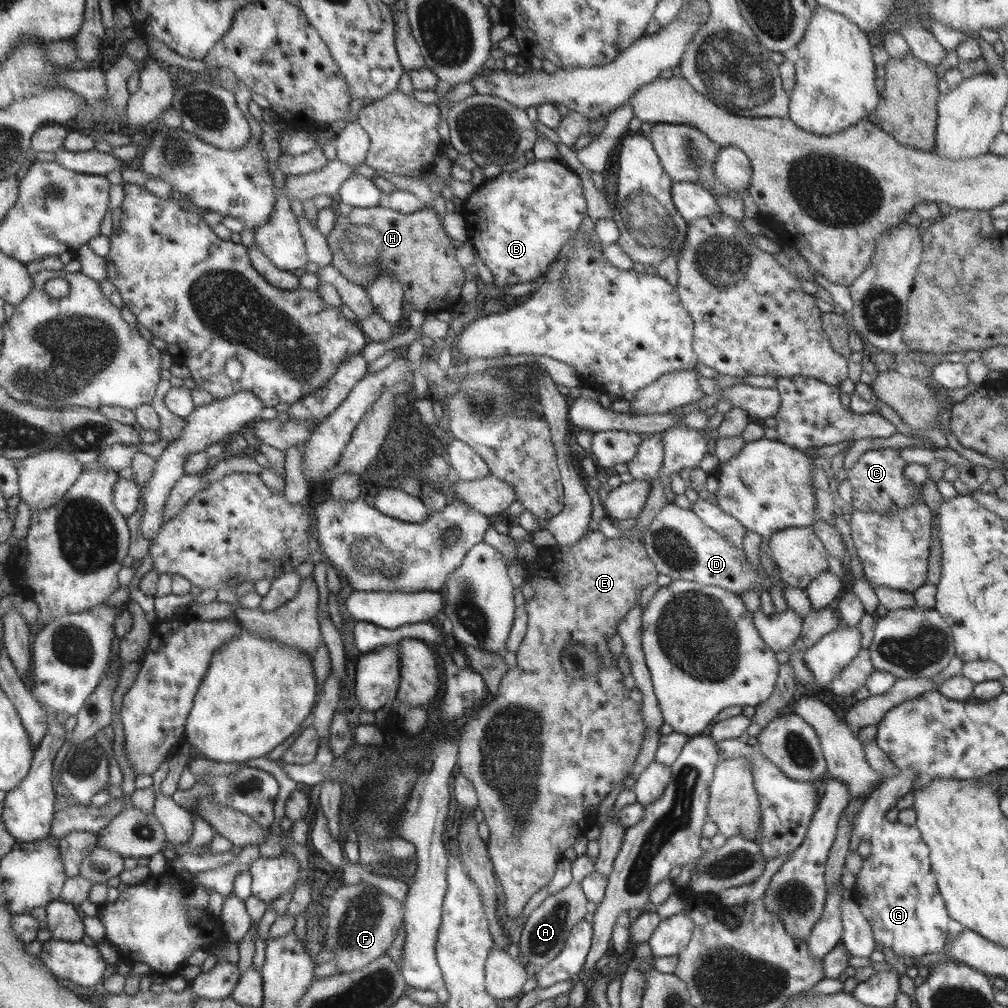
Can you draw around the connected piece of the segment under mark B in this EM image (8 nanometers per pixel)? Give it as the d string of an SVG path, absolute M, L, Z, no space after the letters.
M535 159L534 162L530 161L523 168L513 172L503 172L499 175L485 179L480 185L474 188L472 194L464 199L464 206L459 211L467 221L466 228L468 228L469 238L474 245L475 252L478 253L482 262L495 278L495 286L498 289L502 289L503 286L509 284L516 284L521 282L530 282L536 280L539 276L545 274L551 263L557 260L560 256L560 250L567 243L570 243L572 239L578 234L582 220L587 215L587 200L584 194L582 179L575 173L568 165L563 162L559 162L556 159Z

